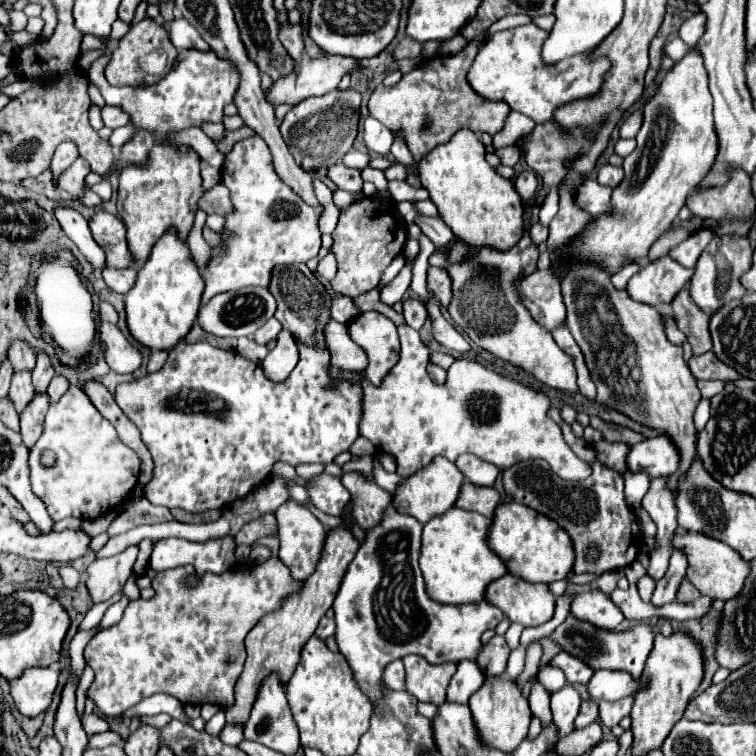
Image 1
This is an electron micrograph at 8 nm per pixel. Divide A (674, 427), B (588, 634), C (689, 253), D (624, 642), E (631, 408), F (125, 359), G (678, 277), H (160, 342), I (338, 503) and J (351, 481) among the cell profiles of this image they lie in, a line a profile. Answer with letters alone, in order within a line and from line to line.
A E
B D
C
F
G
H
I
J

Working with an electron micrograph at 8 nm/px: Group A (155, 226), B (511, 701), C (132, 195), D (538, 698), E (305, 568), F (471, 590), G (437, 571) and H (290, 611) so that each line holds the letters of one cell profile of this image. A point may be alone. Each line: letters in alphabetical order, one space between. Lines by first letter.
A C
B
D
E
F G
H

